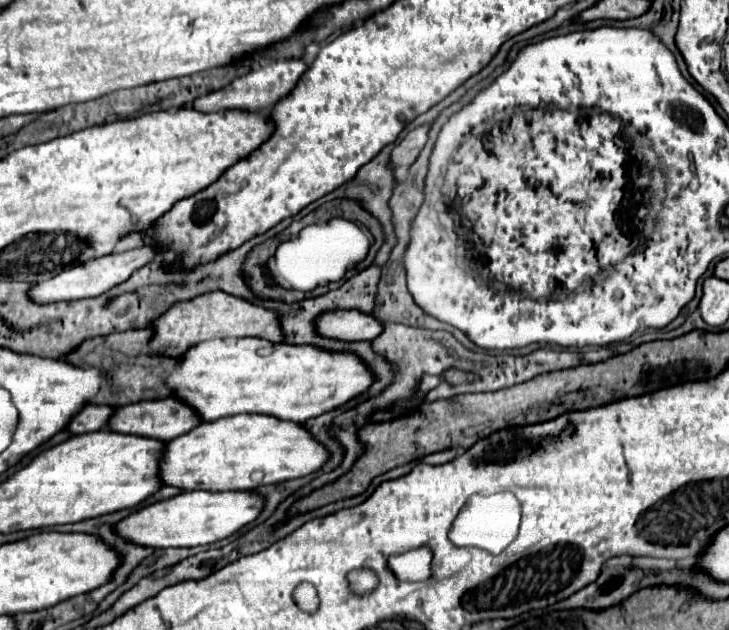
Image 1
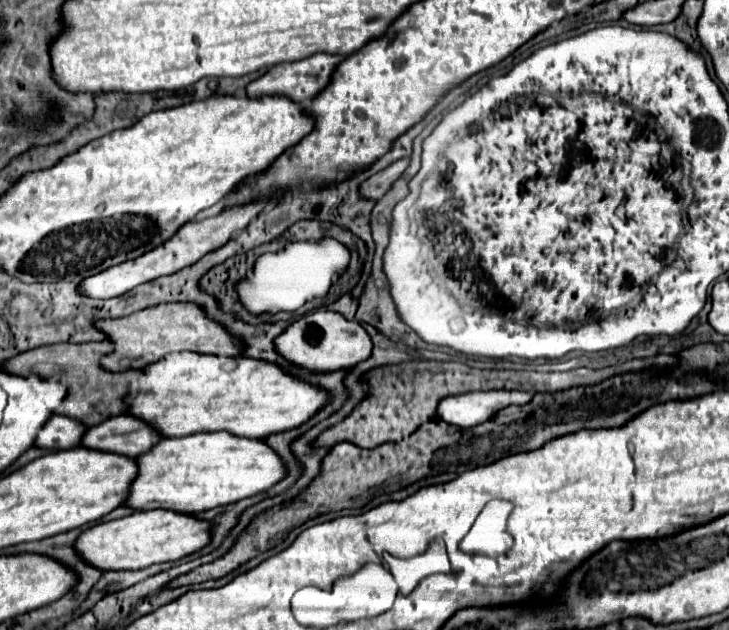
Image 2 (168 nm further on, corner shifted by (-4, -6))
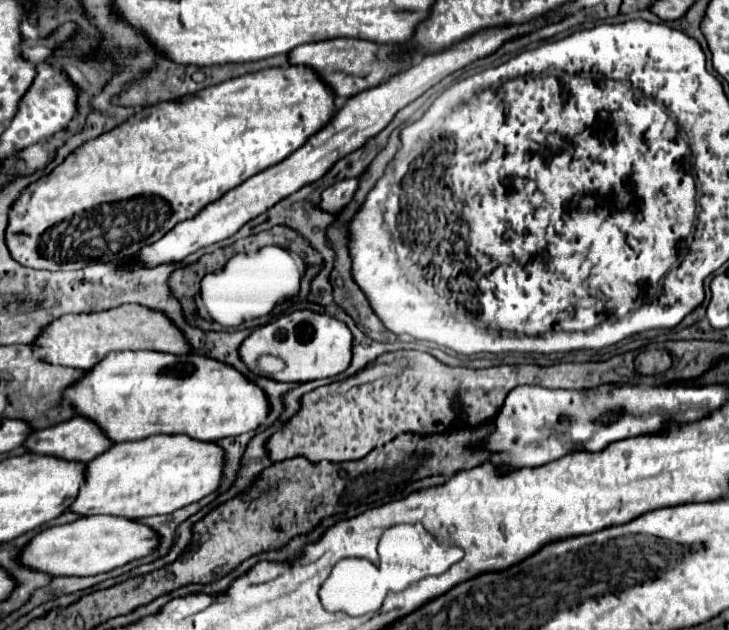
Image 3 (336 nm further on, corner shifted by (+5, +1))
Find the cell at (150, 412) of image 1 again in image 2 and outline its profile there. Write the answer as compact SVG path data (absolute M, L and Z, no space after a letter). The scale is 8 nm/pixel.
M120 414L88 428L80 440L80 446L136 458L138 454L150 450L160 438L162 436L146 422L128 414Z

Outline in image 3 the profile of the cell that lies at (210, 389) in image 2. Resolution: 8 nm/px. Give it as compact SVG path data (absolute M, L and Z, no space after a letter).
M121 351L117 355L107 355L97 367L93 367L81 381L77 381L67 391L67 403L79 409L83 417L89 417L99 423L99 427L115 441L135 441L145 439L149 435L175 435L185 433L193 435L195 439L217 441L225 437L237 437L247 431L255 431L261 421L271 413L269 407L263 407L261 391L251 391L259 387L255 381L247 379L229 363L217 361L213 357L203 357L195 353L187 355L173 355L163 351Z

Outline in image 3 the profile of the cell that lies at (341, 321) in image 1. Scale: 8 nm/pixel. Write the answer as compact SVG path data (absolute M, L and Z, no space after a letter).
M297 309L273 323L267 323L255 329L243 343L241 343L241 357L249 369L253 369L261 355L273 355L285 363L281 371L275 373L277 381L315 381L333 377L345 371L353 357L353 335L349 327L329 315L315 313L311 309Z

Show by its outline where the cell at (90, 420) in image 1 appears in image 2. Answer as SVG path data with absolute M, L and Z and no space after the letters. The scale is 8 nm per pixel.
M52 416L48 418L46 426L42 426L42 430L38 432L34 446L46 448L46 450L74 448L78 446L84 432L86 432L86 426L82 426L78 420L72 420L66 416Z

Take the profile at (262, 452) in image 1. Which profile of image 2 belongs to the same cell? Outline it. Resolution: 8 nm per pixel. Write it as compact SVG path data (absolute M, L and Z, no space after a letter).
M228 432L164 438L138 456L138 478L134 478L124 506L138 512L162 508L196 514L264 492L284 474L284 462L262 440L238 438Z

